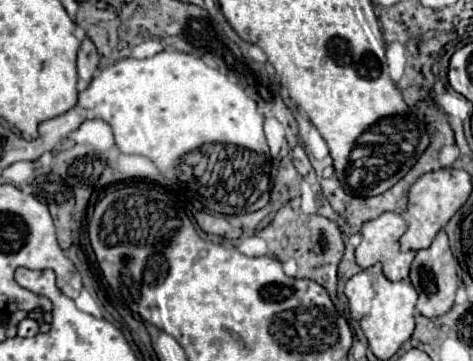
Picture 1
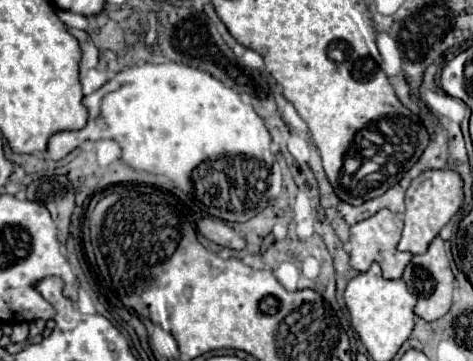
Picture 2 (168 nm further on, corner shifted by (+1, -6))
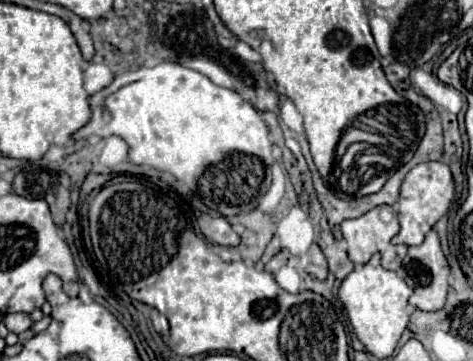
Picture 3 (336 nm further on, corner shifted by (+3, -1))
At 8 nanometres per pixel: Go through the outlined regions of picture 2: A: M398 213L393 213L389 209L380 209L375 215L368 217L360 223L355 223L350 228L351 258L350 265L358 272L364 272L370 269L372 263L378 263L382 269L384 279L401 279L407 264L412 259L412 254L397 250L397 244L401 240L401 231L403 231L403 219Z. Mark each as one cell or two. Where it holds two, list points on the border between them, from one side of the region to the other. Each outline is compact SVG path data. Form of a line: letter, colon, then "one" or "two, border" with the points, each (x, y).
A: one

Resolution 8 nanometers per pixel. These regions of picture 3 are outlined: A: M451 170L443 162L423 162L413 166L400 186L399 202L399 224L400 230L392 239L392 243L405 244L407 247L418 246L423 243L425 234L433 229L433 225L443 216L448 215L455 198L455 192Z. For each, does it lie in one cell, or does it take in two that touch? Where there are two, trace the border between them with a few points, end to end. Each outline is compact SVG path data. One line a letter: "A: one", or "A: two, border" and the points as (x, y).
A: one

